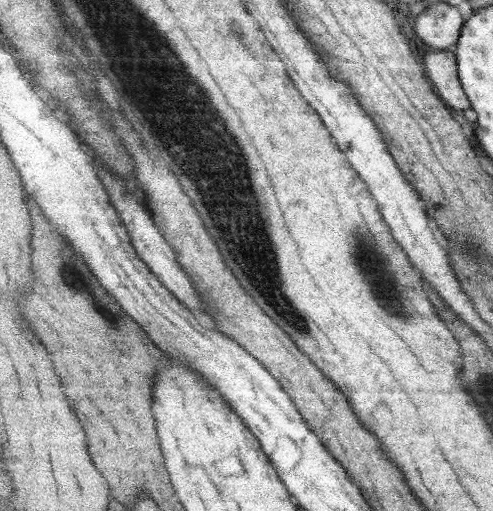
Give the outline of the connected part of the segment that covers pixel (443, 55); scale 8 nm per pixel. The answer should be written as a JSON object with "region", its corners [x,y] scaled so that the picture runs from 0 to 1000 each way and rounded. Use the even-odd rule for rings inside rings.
{"region":[[[880,98],[860,117],[864,119],[866,149],[880,160],[888,184],[903,192],[905,204],[933,219],[953,213],[951,188],[939,174],[931,151],[923,98]]]}

